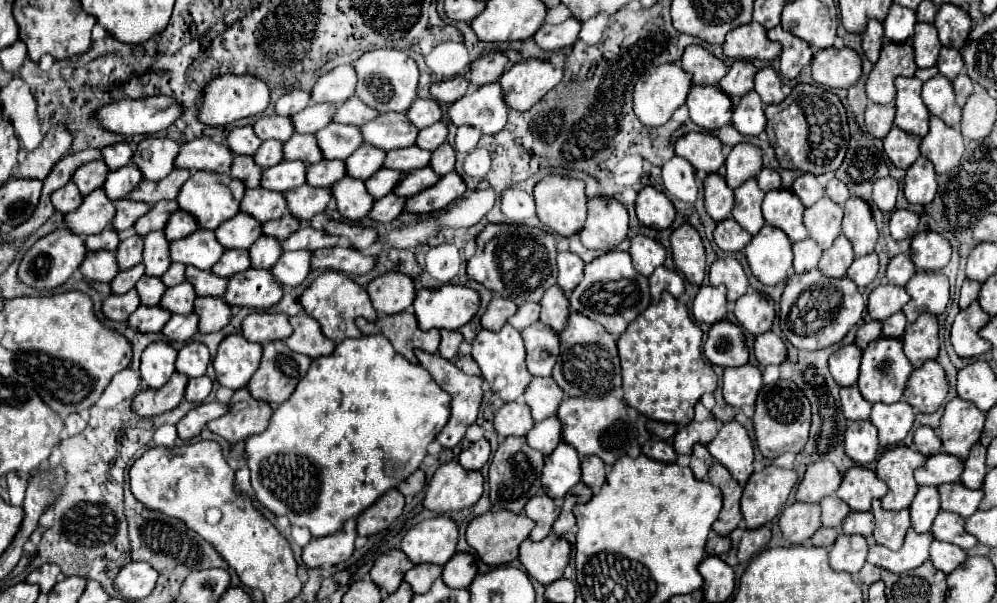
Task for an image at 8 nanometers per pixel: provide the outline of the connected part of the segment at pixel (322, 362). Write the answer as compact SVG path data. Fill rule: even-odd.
M370 335L370 337L358 337L358 339L346 339L342 343L336 345L334 353L328 355L328 357L318 357L312 361L306 377L298 383L296 391L290 395L288 401L284 401L282 405L278 405L270 417L270 425L264 433L258 433L254 437L250 437L246 441L246 463L248 463L248 469L252 473L252 487L256 491L256 499L266 507L270 509L276 517L280 515L286 515L290 519L292 525L296 527L306 527L310 529L312 537L326 537L326 535L334 535L342 529L342 525L348 521L348 519L354 519L358 517L364 509L368 509L380 495L384 495L388 489L394 489L398 487L398 483L402 479L406 479L410 473L414 473L424 455L426 455L426 447L430 441L434 441L434 437L442 431L442 427L448 423L448 417L450 417L450 395L440 389L434 379L430 377L430 373L420 367L420 365L412 365L408 363L402 355L398 355L392 347L392 343L382 337L382 335Z

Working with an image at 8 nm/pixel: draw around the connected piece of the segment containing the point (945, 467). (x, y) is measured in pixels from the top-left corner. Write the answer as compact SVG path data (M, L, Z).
M948 453L932 455L926 459L922 467L916 469L916 483L918 485L942 485L942 483L954 483L960 481L960 475L964 471L964 463Z

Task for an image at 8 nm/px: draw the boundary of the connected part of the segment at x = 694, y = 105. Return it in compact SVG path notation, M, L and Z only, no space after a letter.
M694 85L688 93L686 105L690 109L690 119L706 131L718 131L732 119L732 101L716 85Z

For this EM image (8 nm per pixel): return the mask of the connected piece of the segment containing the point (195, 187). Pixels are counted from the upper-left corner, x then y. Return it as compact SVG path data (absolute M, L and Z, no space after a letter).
M198 171L198 173L192 173L192 177L182 185L176 201L178 201L180 209L184 209L196 217L200 227L214 231L220 223L224 223L226 219L234 217L240 211L240 201L244 197L244 191L246 191L246 187L238 179L230 179L228 175L218 175L218 173L210 173L210 171Z

